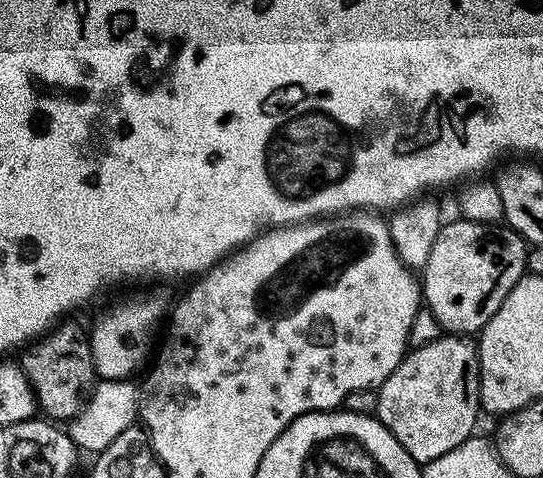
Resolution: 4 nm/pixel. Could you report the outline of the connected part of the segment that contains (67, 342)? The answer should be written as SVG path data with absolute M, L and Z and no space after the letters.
M73 321L58 322L19 359L20 367L24 369L29 384L33 386L33 396L37 398L38 408L53 421L73 420L85 408L85 402L93 394L99 379L97 366L93 364L93 348L87 338L86 328L84 331L79 324L69 322Z

